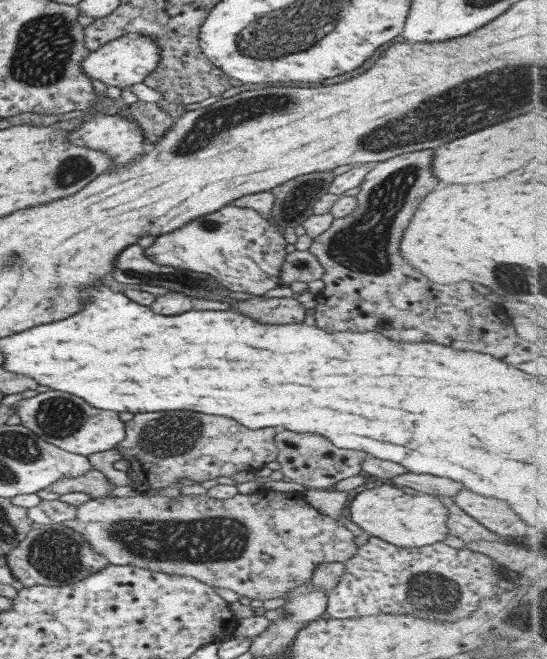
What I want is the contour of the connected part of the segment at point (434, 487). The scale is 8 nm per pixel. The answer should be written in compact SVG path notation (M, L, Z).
M409 472L394 476L394 478L385 480L394 487L407 487L413 489L418 494L426 494L433 497L455 496L463 484L453 482L449 478L439 478L439 476L427 476L427 474L409 474Z

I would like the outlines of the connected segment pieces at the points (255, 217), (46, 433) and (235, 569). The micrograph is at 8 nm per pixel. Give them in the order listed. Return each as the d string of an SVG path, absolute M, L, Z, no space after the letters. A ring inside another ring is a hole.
M229 204L211 213L211 215L200 216L199 219L183 224L181 228L169 234L155 237L150 246L143 248L145 257L159 265L209 274L215 277L215 281L219 281L219 286L233 292L247 292L247 294L261 296L267 290L280 285L279 272L286 255L287 244L281 230L271 224L268 218L261 217L250 208L239 208Z
M49 390L15 402L15 414L30 433L48 444L65 452L87 457L96 452L103 452L117 447L125 439L124 422L119 420L116 412L97 410L83 402L79 396L65 392Z
M261 489L252 495L237 494L232 498L226 500L216 500L208 495L204 496L175 496L175 498L167 498L167 496L145 496L144 494L138 496L131 496L131 498L95 498L89 499L76 506L75 516L72 519L64 520L63 525L73 529L75 532L83 535L87 543L91 545L92 550L96 554L101 554L108 565L133 566L143 568L153 572L169 573L175 576L185 576L199 580L203 584L210 587L228 588L239 596L245 596L250 600L269 600L269 598L283 598L287 591L303 584L310 582L311 575L315 570L316 565L320 563L343 563L356 554L358 546L353 542L353 532L343 527L339 521L325 516L323 513L315 510L311 505L307 504L301 498L293 498L293 494L281 494L281 492L273 492L269 489Z

